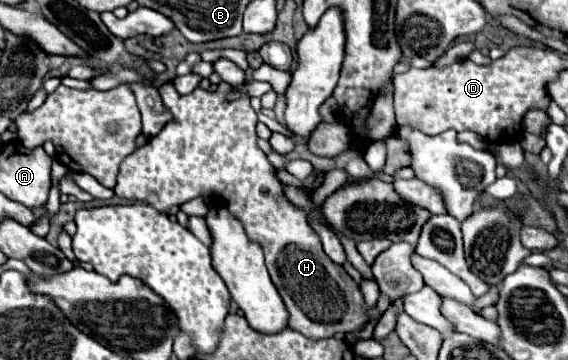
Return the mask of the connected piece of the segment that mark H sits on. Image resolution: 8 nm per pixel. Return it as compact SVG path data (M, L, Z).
M171 82L163 84L159 88L159 94L163 98L165 110L171 112L173 120L167 122L157 136L149 138L147 144L137 148L121 162L115 194L127 200L141 200L159 212L167 212L171 206L181 206L187 202L187 198L211 196L215 200L221 200L223 208L227 208L235 218L241 220L247 236L263 248L271 280L289 310L289 328L309 338L329 338L335 334L353 332L373 320L377 322L381 318L377 306L369 308L357 282L343 270L343 266L327 260L319 236L307 224L307 214L301 212L301 208L295 208L283 196L283 184L277 178L275 168L267 160L267 154L257 144L257 114L251 108L249 98L241 94L239 98L229 100L227 96L231 92L233 86L221 82L217 84L217 90L195 88L191 94L181 96Z

